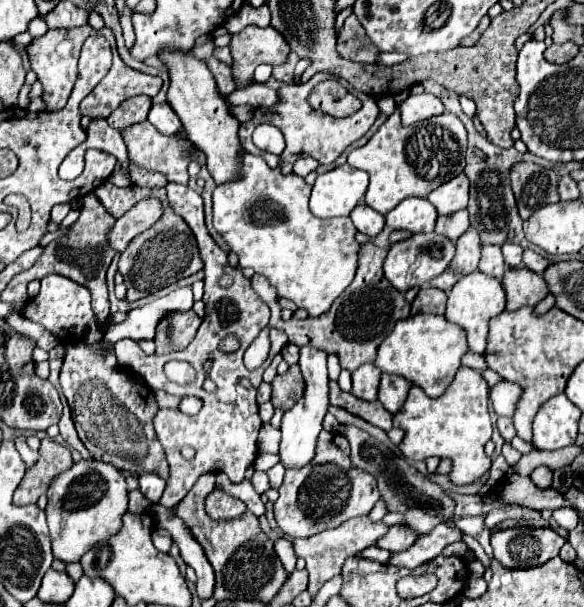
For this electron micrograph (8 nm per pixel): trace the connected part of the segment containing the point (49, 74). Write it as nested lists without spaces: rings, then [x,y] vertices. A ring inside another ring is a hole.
[[[82,25],[82,27],[74,27],[74,29],[50,29],[46,35],[34,39],[28,47],[26,47],[26,53],[30,57],[30,67],[38,73],[38,79],[42,81],[44,85],[44,95],[42,99],[46,101],[46,109],[48,111],[58,111],[66,105],[70,93],[72,93],[72,87],[74,87],[74,81],[76,81],[76,75],[78,75],[78,69],[76,69],[76,63],[78,63],[78,53],[80,53],[80,47],[82,43],[94,35],[96,31],[90,27],[90,25]]]

